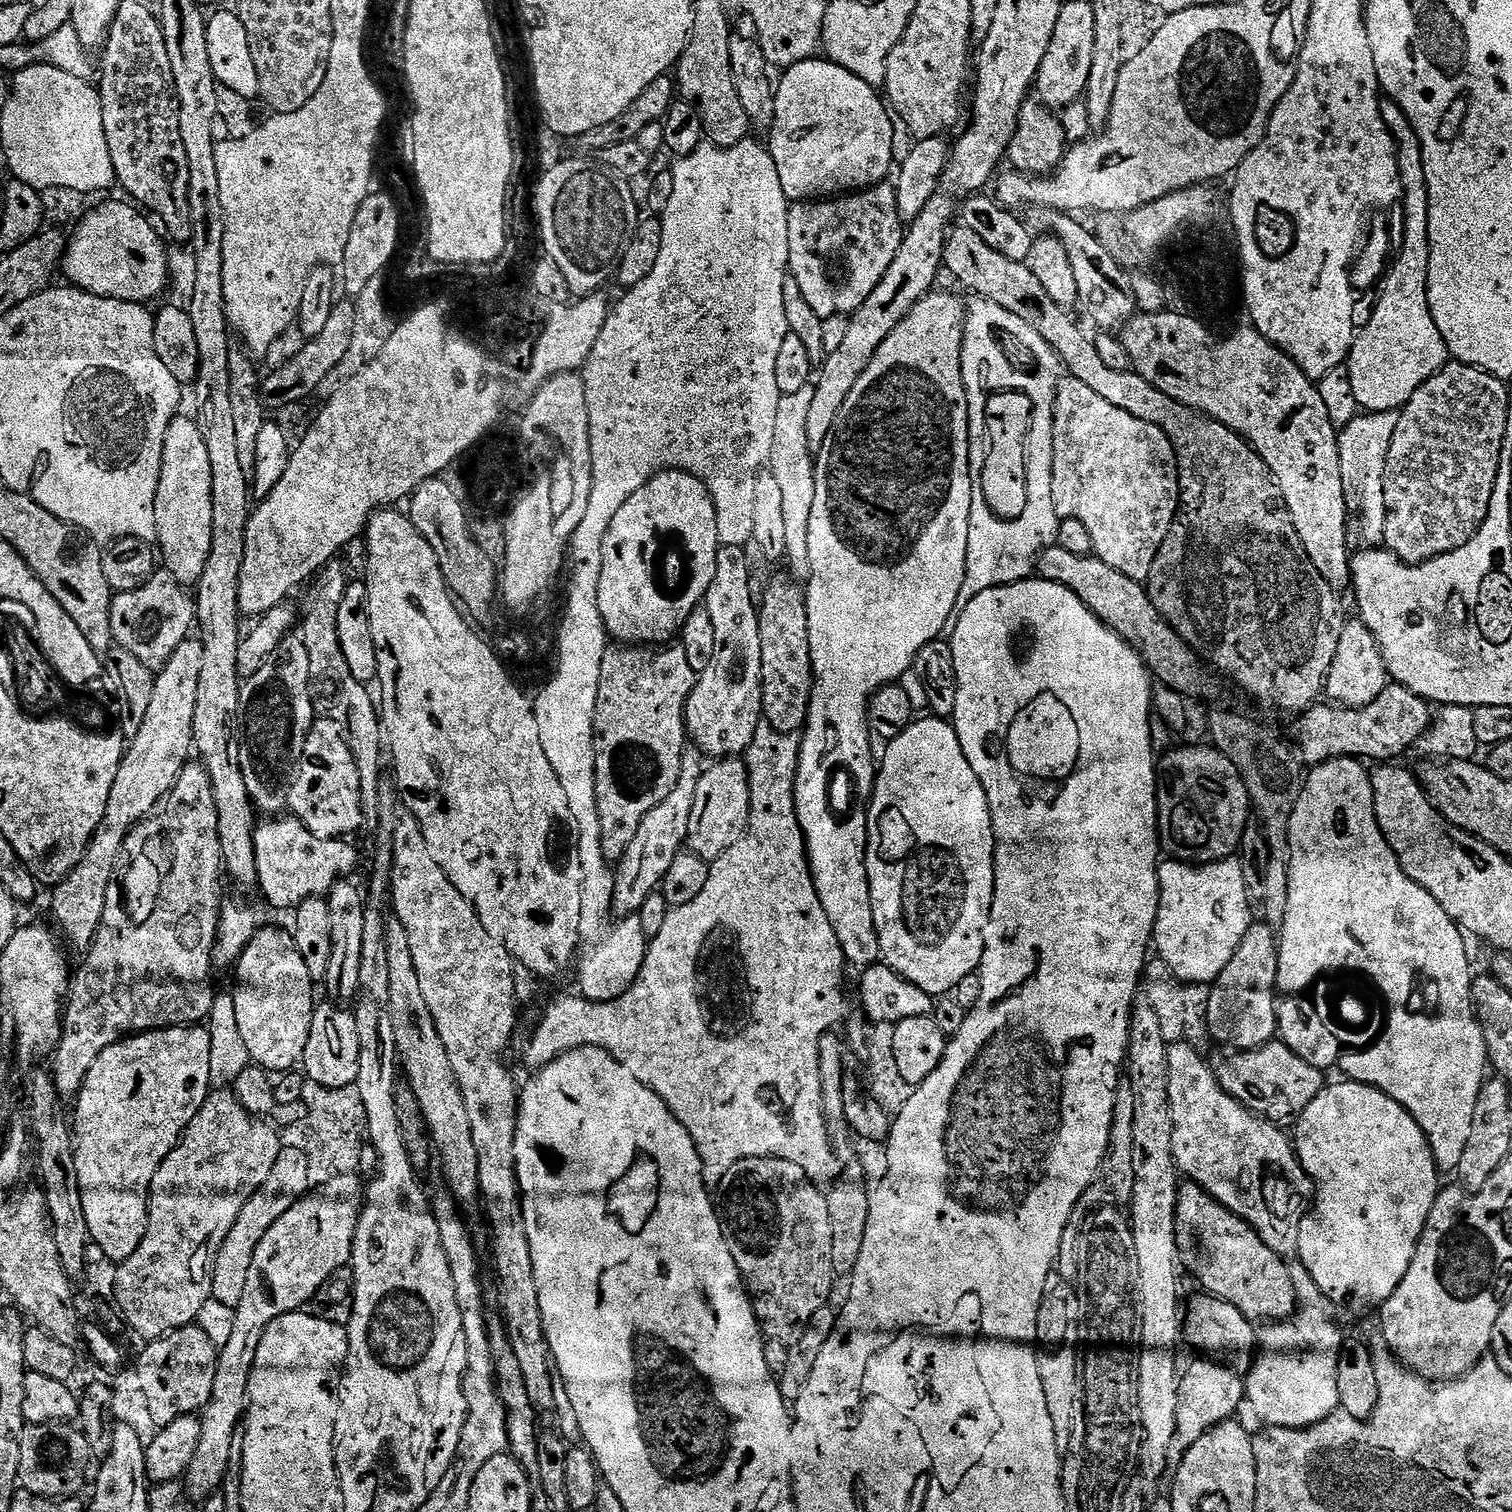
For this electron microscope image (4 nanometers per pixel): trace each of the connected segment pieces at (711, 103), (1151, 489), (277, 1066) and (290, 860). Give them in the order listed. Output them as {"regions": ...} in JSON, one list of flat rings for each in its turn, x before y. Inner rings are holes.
{"regions":[[[696,40,696,44,688,44,680,58,679,72,679,91,688,98,700,96,698,107,707,139,720,148,732,148,742,142,749,135,750,125,734,82,730,44,724,44,724,40]],[[1073,378,1065,379,1059,381,1056,390,1056,409,1050,418,1050,424,1052,424,1052,473,1050,473,1050,479,1056,514,1064,522,1077,520,1088,531,1088,536,1092,539,1091,551,1099,560,1106,562,1106,566,1114,566,1114,570,1122,570,1122,574,1126,574,1126,578,1134,578,1141,582,1147,581,1148,575,1154,570,1154,558,1158,558,1158,550,1162,550,1162,542,1166,542,1166,534,1172,528,1176,511,1180,508,1180,466,1176,462,1172,439,1158,426,1152,425,1150,422,1139,421,1138,418,1134,418,1134,415,1106,402,1105,398,1096,394,1094,390,1090,390,1085,382]],[[261,926,236,961,235,972,236,989,231,989,230,995,249,1061,269,1074,284,1072,295,1064,297,1067,310,1038,314,981,302,954,298,954,295,935,289,929]],[[268,818,265,824,255,825,254,858,258,870,258,892,274,907,292,910,304,900,327,897,331,888,345,875,345,841,340,838,323,840,310,834,302,821,287,819]]]}

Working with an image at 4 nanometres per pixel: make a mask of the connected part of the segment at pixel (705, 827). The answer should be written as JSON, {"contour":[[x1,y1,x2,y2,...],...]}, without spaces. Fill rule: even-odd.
{"contour":[[724,758,707,769,698,782,698,794,694,794,694,810,690,810,690,830,687,851,709,862,716,860,734,842,743,838,748,830,752,813,748,766,740,758]]}

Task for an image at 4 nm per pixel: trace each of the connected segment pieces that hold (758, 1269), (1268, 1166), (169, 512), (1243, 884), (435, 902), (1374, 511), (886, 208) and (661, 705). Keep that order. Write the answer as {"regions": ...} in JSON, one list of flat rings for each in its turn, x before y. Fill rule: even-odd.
{"regions":[[[750,1158,749,1160,740,1160,722,1178,718,1185,718,1211,721,1221,724,1225,724,1235,728,1237,733,1250,736,1265,740,1270,740,1275,744,1277,745,1285,748,1289,748,1295,752,1297,752,1309,756,1312,756,1321,760,1323,761,1329,769,1341,777,1340,781,1346,787,1346,798,1342,802,1334,810,1326,810,1318,818,1314,829,1303,832,1296,832,1283,838,1280,834,1270,834,1226,830,1222,830,1206,828,1205,827,1195,819,1192,817,1185,803,1175,799,1166,790,1164,785,1160,773,1160,771,1158]],[[1187,1042,1169,1043,1169,1098,1173,1108,1174,1142,1173,1155,1179,1171,1189,1176,1196,1184,1201,1184,1221,1209,1241,1216,1245,1225,1254,1229,1260,1243,1270,1246,1278,1255,1292,1258,1297,1255,1298,1230,1300,1221,1305,1219,1304,1199,1314,1192,1314,1181,1302,1166,1300,1156,1296,1153,1293,1141,1280,1140,1285,1132,1280,1127,1272,1132,1272,1121,1256,1124,1255,1115,1244,1107,1220,1084,1220,1077,1206,1061,1200,1057,1196,1048]],[[177,414,166,430,154,518,158,556,163,567,165,564,172,571,171,579,181,586,199,584,202,570,206,570,206,558,210,558,214,512,210,490,210,458,206,454,206,444,202,442,200,425,193,417,191,420,184,414]],[[1175,858,1165,859,1160,865,1160,905,1156,919,1154,952,1162,962,1166,962,1173,977,1185,985,1208,986,1217,980,1222,970,1226,970,1230,958,1234,958,1246,930,1254,922,1252,908,1248,905,1250,891,1246,878,1240,866,1234,868,1233,872,1227,872,1224,866,1189,866]],[[411,814,401,815,394,833,390,904,396,907,395,919,406,926,418,983,450,1054,450,1066,454,1066,462,1098,466,1098,466,1110,470,1110,474,1146,478,1146,482,1204,488,1207,492,1256,504,1295,502,1318,522,1365,530,1402,537,1413,552,1412,556,1408,558,1376,544,1333,538,1282,534,1282,534,1258,530,1258,530,1238,526,1235,526,1214,516,1173,518,1084,516,1088,515,1078,504,1069,503,1052,511,1046,516,1032,516,1008,512,1003,518,1000,517,969,508,947,482,926,475,908,452,885,434,858,420,823]],[[1399,409,1394,411,1364,412,1358,414,1350,424,1339,431,1339,457,1343,482,1347,491,1358,498,1360,518,1364,530,1364,541,1370,546,1380,546,1385,540,1385,522,1388,511,1385,508,1384,474,1385,459,1388,456,1394,430,1398,426]],[[885,182,841,200,844,200,841,204,836,198,796,202,788,210,790,276,798,282,802,296,821,318,854,313,874,294,874,286,890,270,890,262,894,262,906,231,896,205,896,189,891,183]],[[609,646,602,658,602,674,600,675,600,685,598,686,597,710,594,714,592,726,593,738,596,740,597,802,598,814,601,816,602,853,611,862,619,862,626,854,626,850,630,850,630,842,634,842,634,834,638,834,638,826,642,826,642,818,646,818,646,814,650,814,650,810,654,810,654,806,658,806,658,802,666,802,666,798,670,798,670,790,674,790,682,770,684,749,686,747,688,699,694,690,698,674,690,666,690,661,686,658,686,650,682,646,672,647,660,646,653,650,648,646]]]}

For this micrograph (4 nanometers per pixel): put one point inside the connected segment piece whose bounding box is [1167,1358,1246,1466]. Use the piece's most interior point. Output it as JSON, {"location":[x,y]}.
{"location":[1207,1397]}

